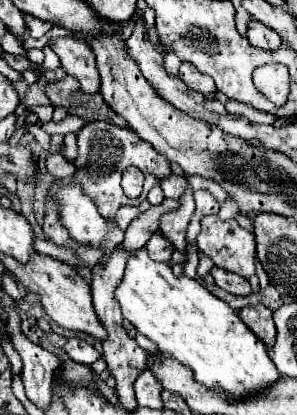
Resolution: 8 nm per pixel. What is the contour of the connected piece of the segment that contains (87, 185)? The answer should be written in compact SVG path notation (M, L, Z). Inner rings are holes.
M107 121L85 123L85 127L77 133L77 159L73 161L73 165L75 165L75 173L65 179L55 179L53 185L49 187L49 191L55 191L55 187L63 187L63 183L71 183L71 179L75 179L83 187L83 191L87 191L87 197L93 203L97 203L103 219L111 219L111 223L115 221L115 215L121 207L125 207L125 205L139 207L147 199L149 189L155 185L161 185L163 179L167 179L173 173L169 161L163 155L159 155L149 143L139 139L139 135L135 135L135 131L107 123ZM127 167L137 167L145 175L143 193L137 199L125 197L125 193L121 189L121 173Z

